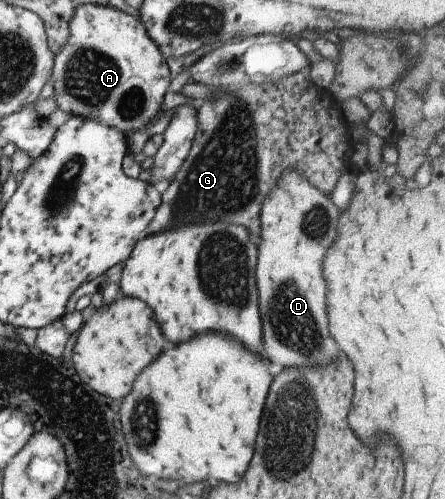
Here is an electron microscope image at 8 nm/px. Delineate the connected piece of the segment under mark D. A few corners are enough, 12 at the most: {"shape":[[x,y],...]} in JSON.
{"shape":[[296,169],[263,198],[263,353],[337,355],[321,259],[340,211]]}

